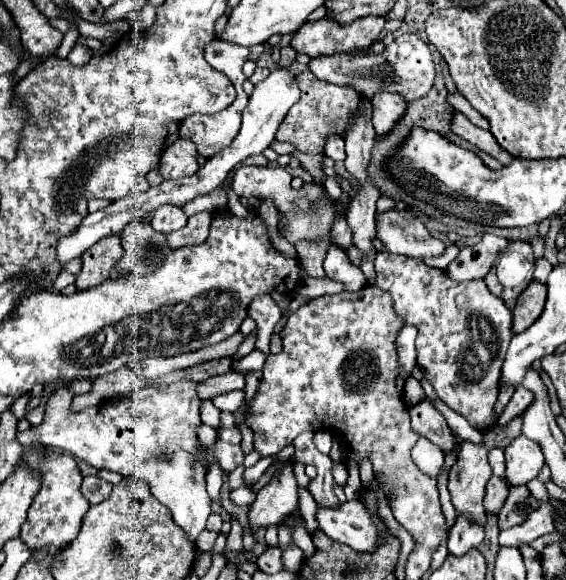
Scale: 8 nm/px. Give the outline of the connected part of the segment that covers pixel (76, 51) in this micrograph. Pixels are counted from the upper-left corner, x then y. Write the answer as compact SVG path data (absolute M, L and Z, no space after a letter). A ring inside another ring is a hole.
M74 44L74 48L68 54L68 62L74 64L74 66L84 66L86 62L90 62L92 56L94 56L94 52L90 48L80 46L80 44Z

